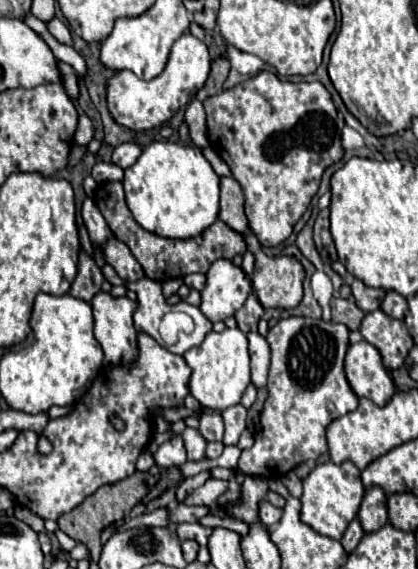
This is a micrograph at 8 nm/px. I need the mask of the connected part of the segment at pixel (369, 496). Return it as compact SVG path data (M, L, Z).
M369 487L365 491L361 509L359 509L359 521L365 533L377 531L379 527L387 525L387 495L381 487Z

